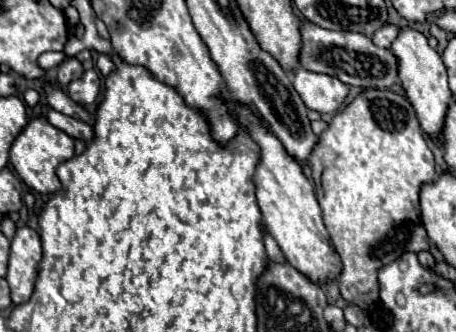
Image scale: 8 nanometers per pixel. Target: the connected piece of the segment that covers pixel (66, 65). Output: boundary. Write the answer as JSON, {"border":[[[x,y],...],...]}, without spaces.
{"border":[[[73,57],[73,59],[65,59],[61,65],[59,65],[59,71],[57,71],[57,81],[61,87],[67,87],[73,79],[79,79],[83,75],[83,65]]]}

